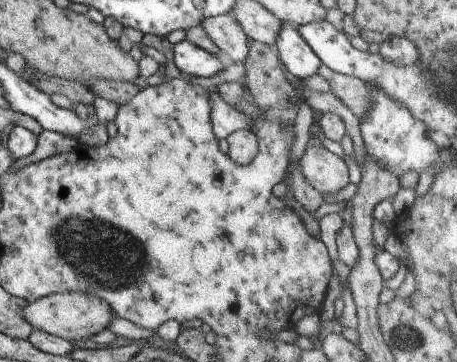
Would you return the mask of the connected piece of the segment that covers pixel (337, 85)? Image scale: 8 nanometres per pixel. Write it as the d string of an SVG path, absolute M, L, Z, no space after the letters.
M323 64L318 66L317 73L327 82L329 92L343 102L358 119L371 108L369 88L359 78L333 72Z

